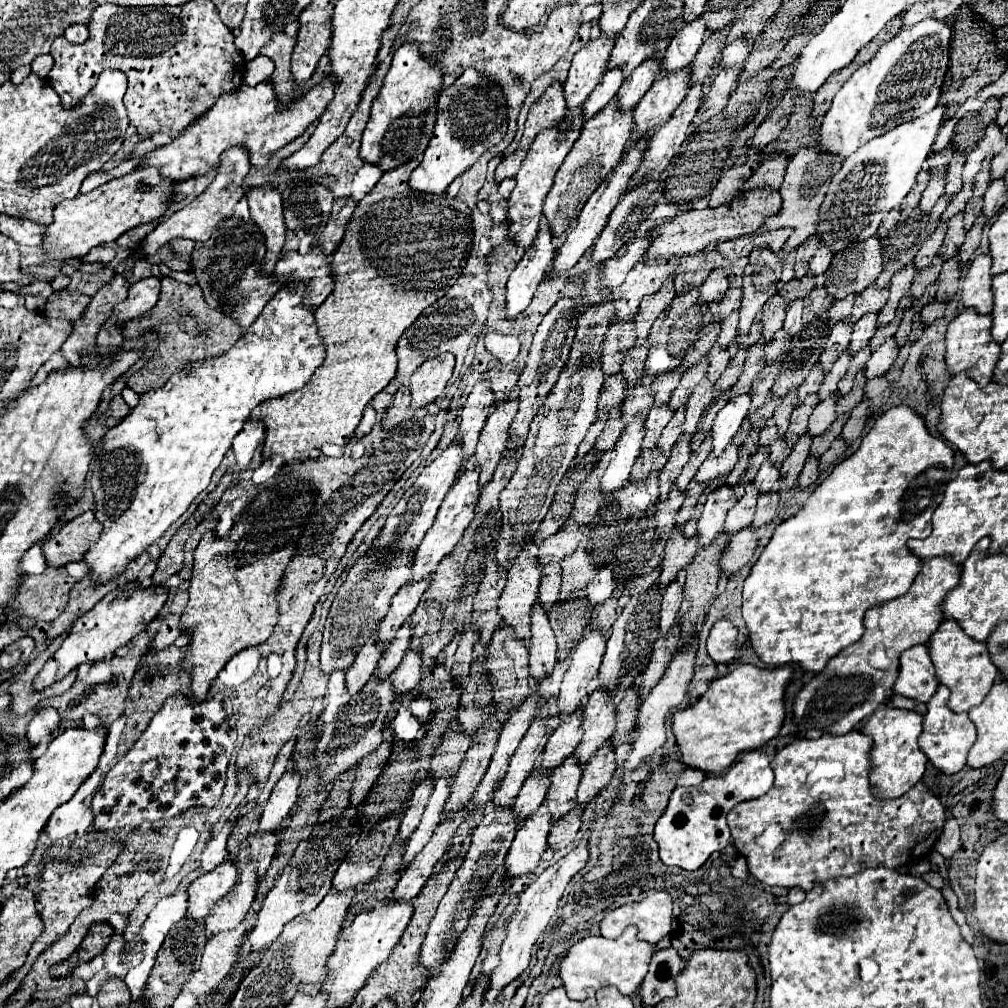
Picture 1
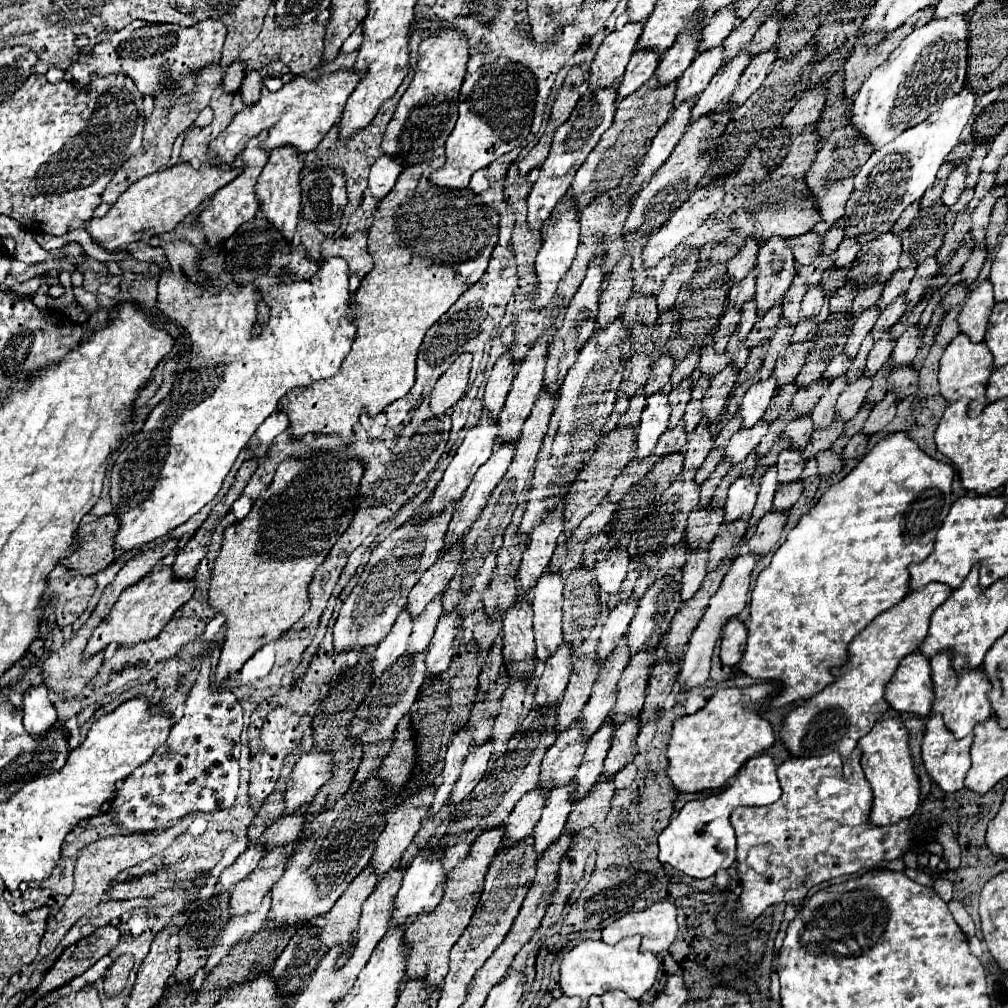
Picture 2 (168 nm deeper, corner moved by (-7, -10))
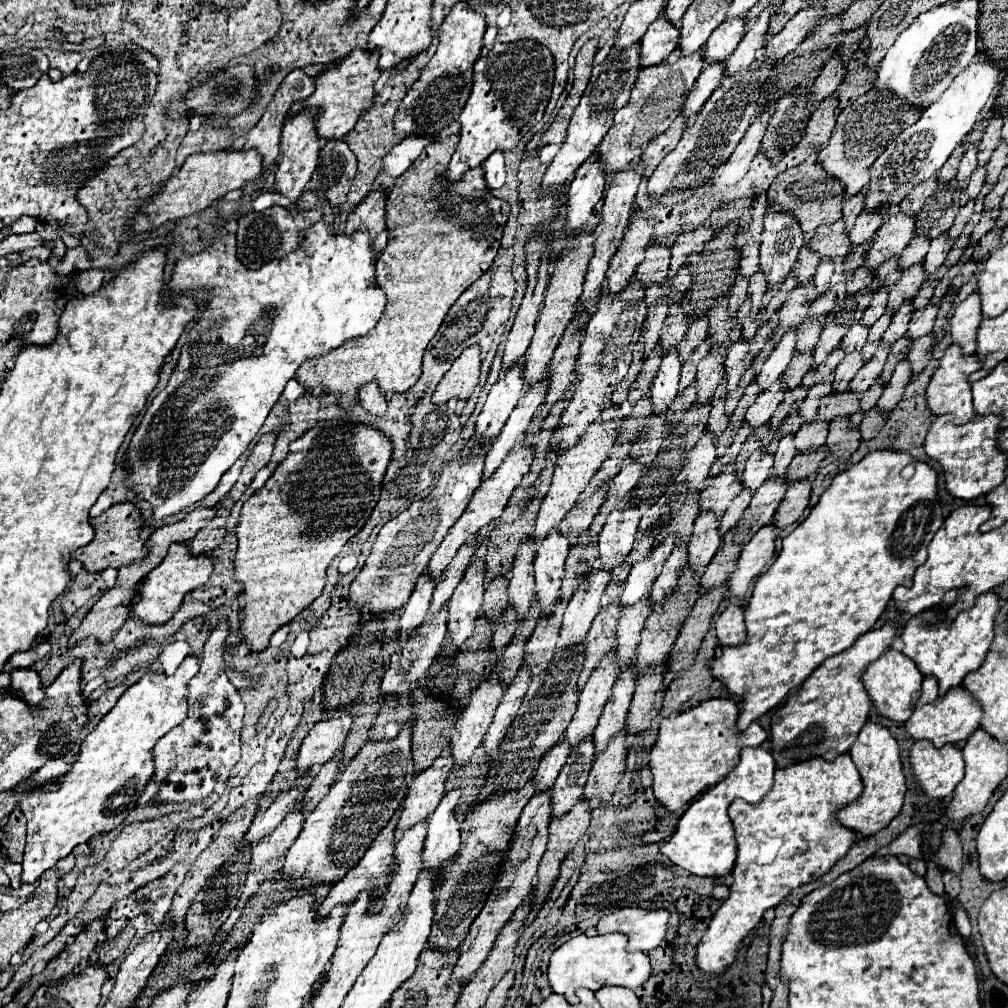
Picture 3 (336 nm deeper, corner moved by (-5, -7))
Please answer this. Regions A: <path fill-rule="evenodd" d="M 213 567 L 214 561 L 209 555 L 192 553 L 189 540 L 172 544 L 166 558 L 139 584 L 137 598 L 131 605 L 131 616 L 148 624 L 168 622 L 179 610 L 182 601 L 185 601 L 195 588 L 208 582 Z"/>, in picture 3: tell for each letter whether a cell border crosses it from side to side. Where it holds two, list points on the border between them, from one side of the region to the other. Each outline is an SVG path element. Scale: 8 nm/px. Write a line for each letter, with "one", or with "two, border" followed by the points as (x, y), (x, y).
A: one

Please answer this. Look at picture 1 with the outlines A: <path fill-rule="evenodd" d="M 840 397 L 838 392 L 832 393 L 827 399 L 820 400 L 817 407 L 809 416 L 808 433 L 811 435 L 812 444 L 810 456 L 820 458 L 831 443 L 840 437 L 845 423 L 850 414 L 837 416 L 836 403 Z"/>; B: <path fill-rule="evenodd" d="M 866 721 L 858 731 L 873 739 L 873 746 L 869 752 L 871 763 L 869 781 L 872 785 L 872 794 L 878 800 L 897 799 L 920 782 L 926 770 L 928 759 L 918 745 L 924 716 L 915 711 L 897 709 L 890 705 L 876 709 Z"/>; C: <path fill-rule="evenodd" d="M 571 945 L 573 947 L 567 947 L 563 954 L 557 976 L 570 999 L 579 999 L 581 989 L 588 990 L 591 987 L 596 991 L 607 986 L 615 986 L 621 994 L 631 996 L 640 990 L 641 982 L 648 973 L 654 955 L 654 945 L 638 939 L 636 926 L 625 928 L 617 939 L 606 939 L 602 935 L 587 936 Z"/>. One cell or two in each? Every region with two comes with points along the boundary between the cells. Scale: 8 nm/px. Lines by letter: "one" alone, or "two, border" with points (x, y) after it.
A: two, border (837, 416), (826, 429), (812, 438)
B: one
C: one

